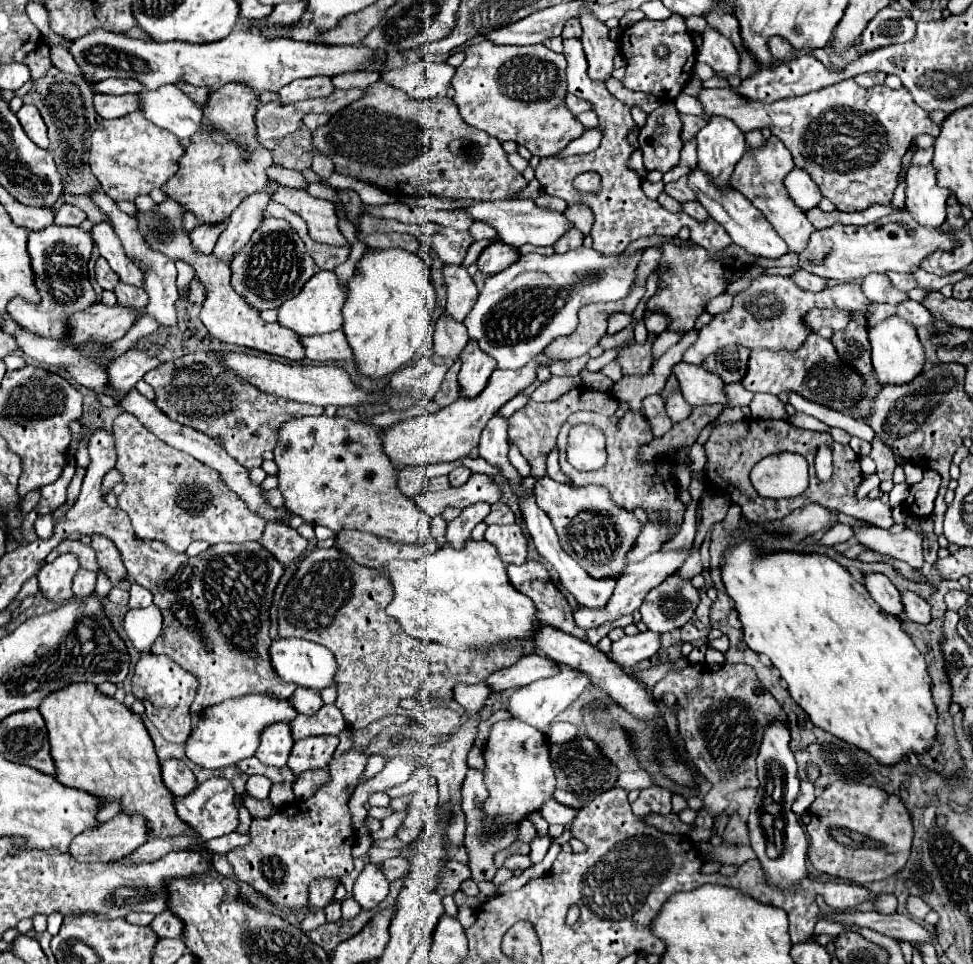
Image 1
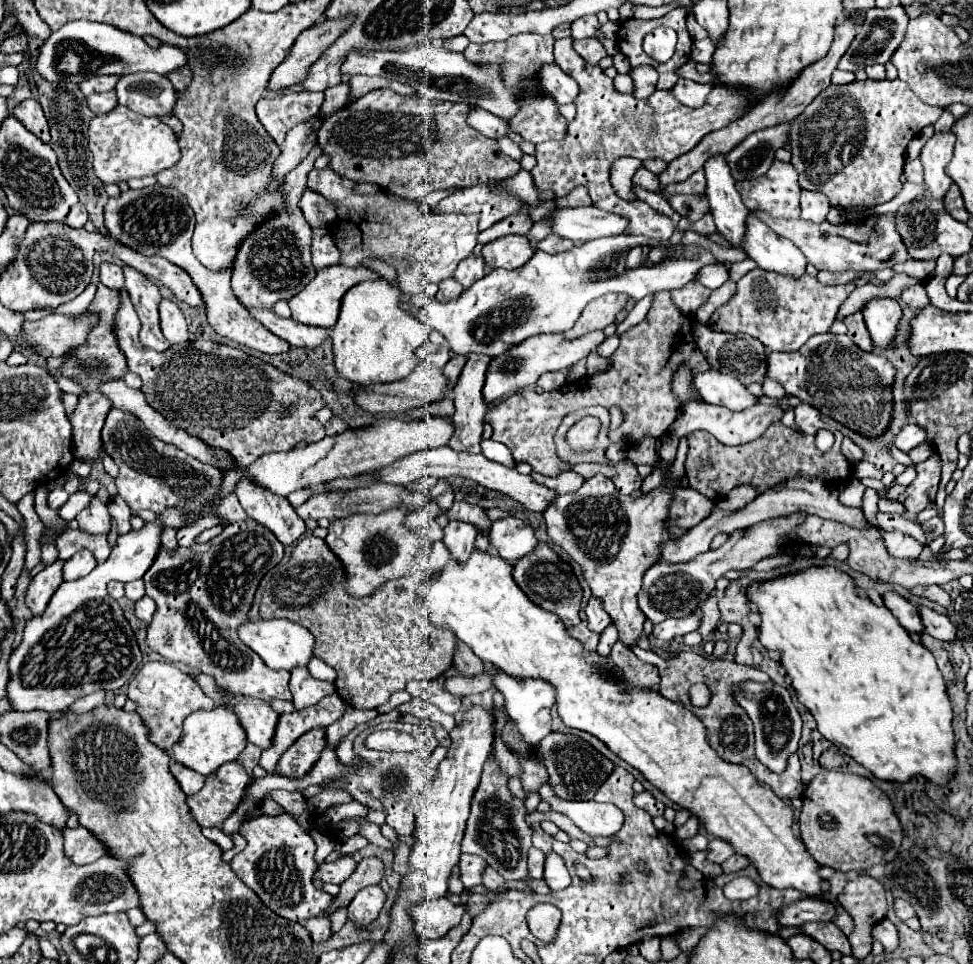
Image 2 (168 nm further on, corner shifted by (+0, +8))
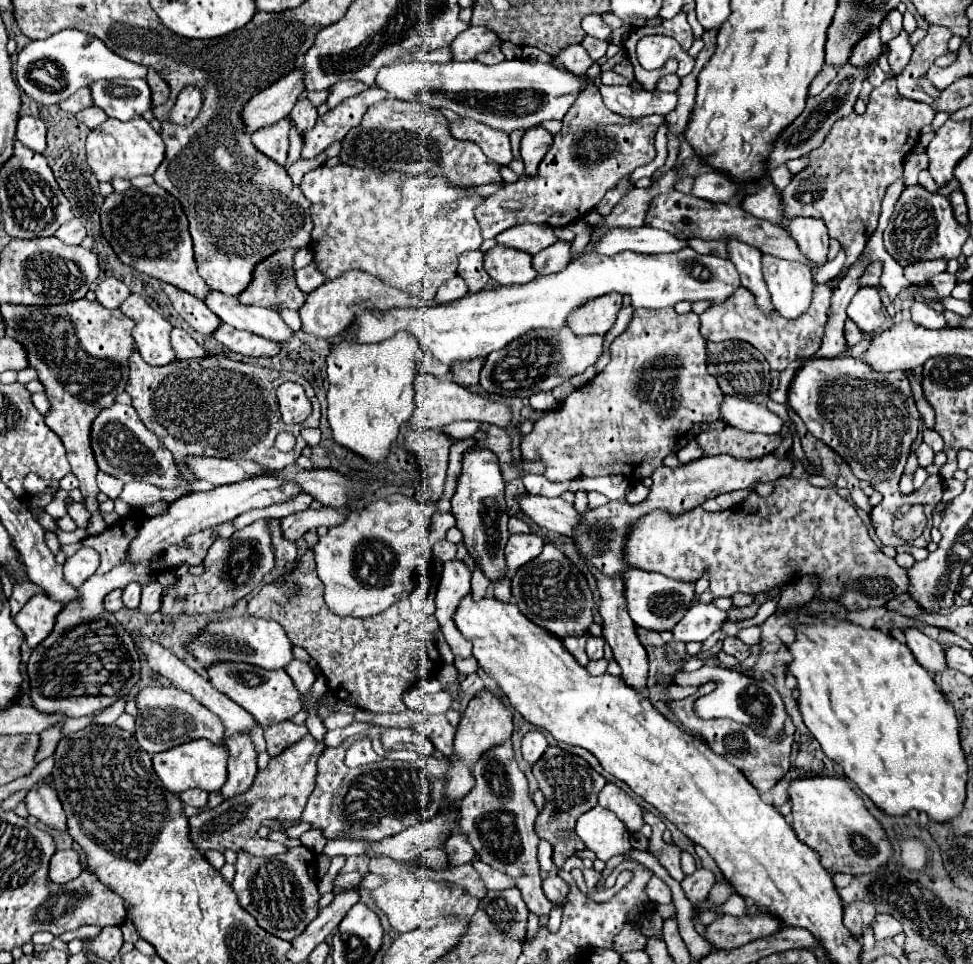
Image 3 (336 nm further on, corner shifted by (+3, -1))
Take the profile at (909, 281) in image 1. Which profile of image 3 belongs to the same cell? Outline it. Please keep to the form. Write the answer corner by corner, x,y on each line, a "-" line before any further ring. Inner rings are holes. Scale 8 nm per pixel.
930,259
930,261
920,261
914,265
908,265
904,269
904,275
912,283
928,283
930,277
946,271
948,261
946,259

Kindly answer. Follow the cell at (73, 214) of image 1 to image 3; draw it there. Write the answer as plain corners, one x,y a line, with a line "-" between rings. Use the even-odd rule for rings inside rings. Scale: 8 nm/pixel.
72,219
72,221
64,223
56,231
56,237
62,239
66,245
80,245
84,241
84,237
86,237
86,229
78,219

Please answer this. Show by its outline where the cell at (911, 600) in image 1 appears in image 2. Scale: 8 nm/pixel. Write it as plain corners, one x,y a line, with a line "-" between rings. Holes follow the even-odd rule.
919,606
919,616
925,626
925,632
929,632
933,638
939,638
939,640
955,638
955,626
945,614
939,614
927,606

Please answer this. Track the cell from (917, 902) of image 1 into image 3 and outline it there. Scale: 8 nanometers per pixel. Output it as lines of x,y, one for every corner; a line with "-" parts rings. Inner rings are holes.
876,915
876,917
874,917
874,923
872,923
872,929
874,929
874,937
876,937
876,941
892,939
894,935
902,933
900,921
894,919
892,915

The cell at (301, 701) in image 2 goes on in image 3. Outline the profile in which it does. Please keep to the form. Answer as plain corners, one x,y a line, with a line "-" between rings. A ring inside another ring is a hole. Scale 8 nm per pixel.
292,659
288,665
286,665
286,673
292,677
292,681
296,683
298,691
302,693
302,703
306,705
306,697
308,697
308,691
316,679
316,673
310,669
308,663
304,661
298,661
298,659

